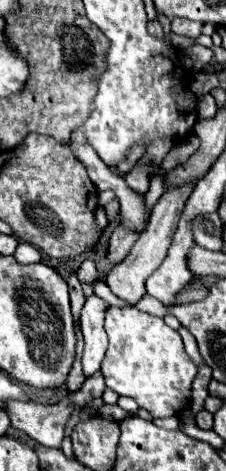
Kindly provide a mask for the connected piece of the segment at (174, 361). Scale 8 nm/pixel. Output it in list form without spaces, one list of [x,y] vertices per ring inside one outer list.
[[[110,307],[106,311],[106,333],[110,339],[106,357],[102,361],[106,385],[114,389],[118,395],[134,399],[138,407],[152,413],[152,417],[178,417],[192,401],[192,381],[198,373],[198,367],[184,351],[180,335],[174,329],[170,329],[162,317],[142,313],[136,307]]]

